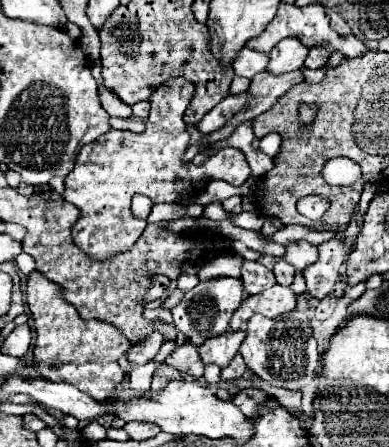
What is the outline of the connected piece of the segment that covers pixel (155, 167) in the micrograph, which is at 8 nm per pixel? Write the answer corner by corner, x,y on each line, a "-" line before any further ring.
173,78
173,84
163,84
151,94
151,114
145,120
145,132
109,130
103,138
83,146
77,164
65,178
63,198
81,210
81,218
73,226
73,242
91,258
103,260
129,250
147,226
146,220
129,214
129,200
133,194
145,194
157,202
177,202
183,196
197,196
211,180
225,180
241,186
251,168
247,158
237,148
223,148
207,164
195,166
183,162
189,146
189,132
183,114
195,94
193,82

